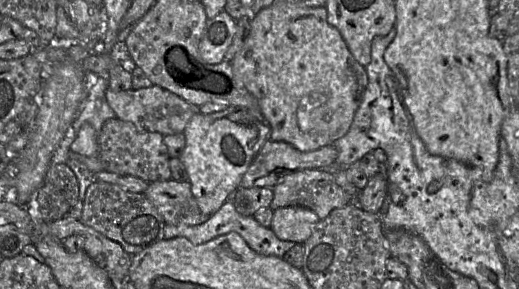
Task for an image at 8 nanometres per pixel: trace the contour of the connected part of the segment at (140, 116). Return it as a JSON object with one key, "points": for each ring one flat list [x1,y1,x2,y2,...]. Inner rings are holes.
{"points":[[154,84,150,87,126,91,113,91,108,87,106,99,117,118,131,122,139,130,158,132,163,136,183,133,190,119,200,112,198,106]]}

